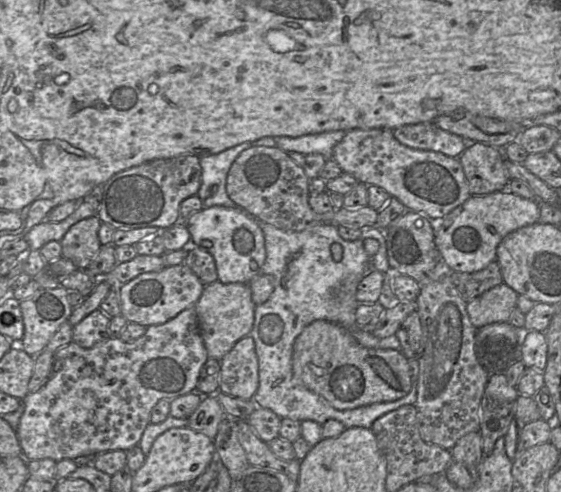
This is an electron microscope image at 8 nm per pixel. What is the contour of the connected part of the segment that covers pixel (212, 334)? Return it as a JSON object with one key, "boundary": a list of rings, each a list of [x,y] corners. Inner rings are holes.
{"boundary":[[[219,280],[204,285],[195,304],[200,334],[209,358],[220,361],[241,338],[248,336],[254,323],[255,304],[247,283],[221,283]]]}

